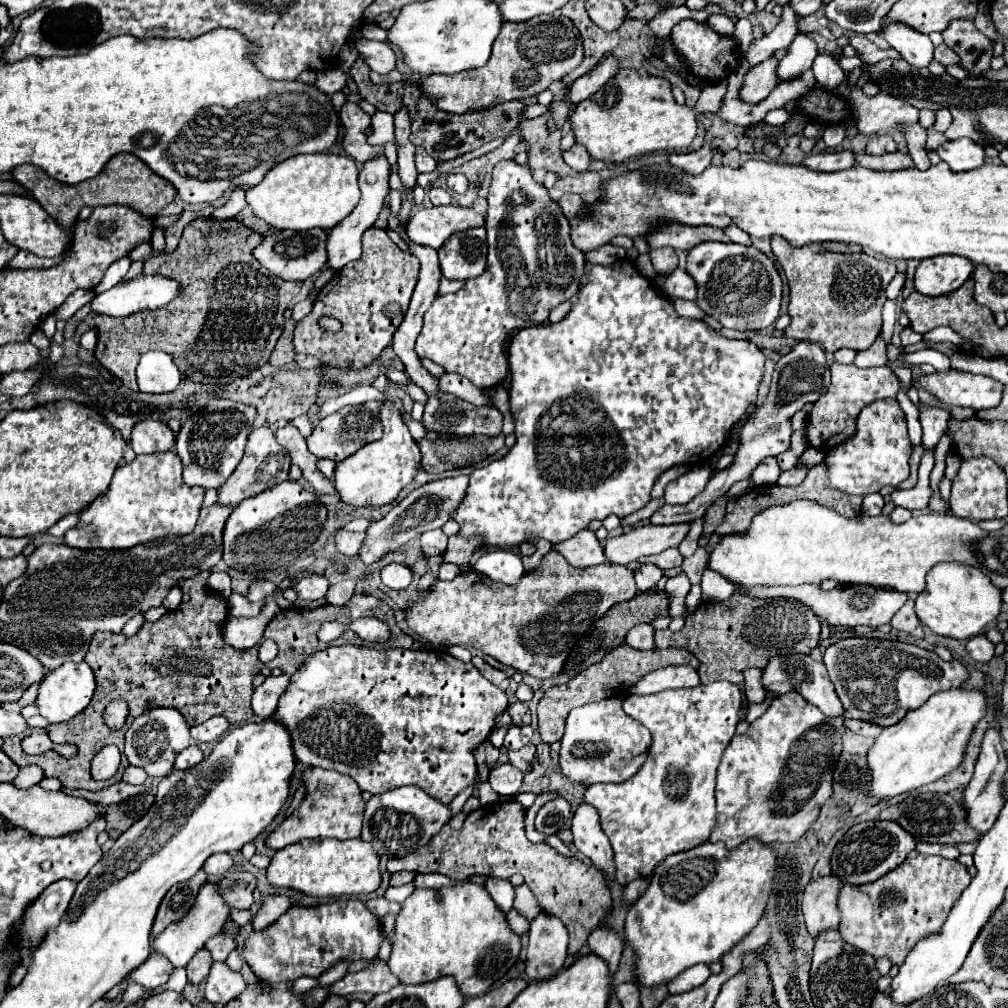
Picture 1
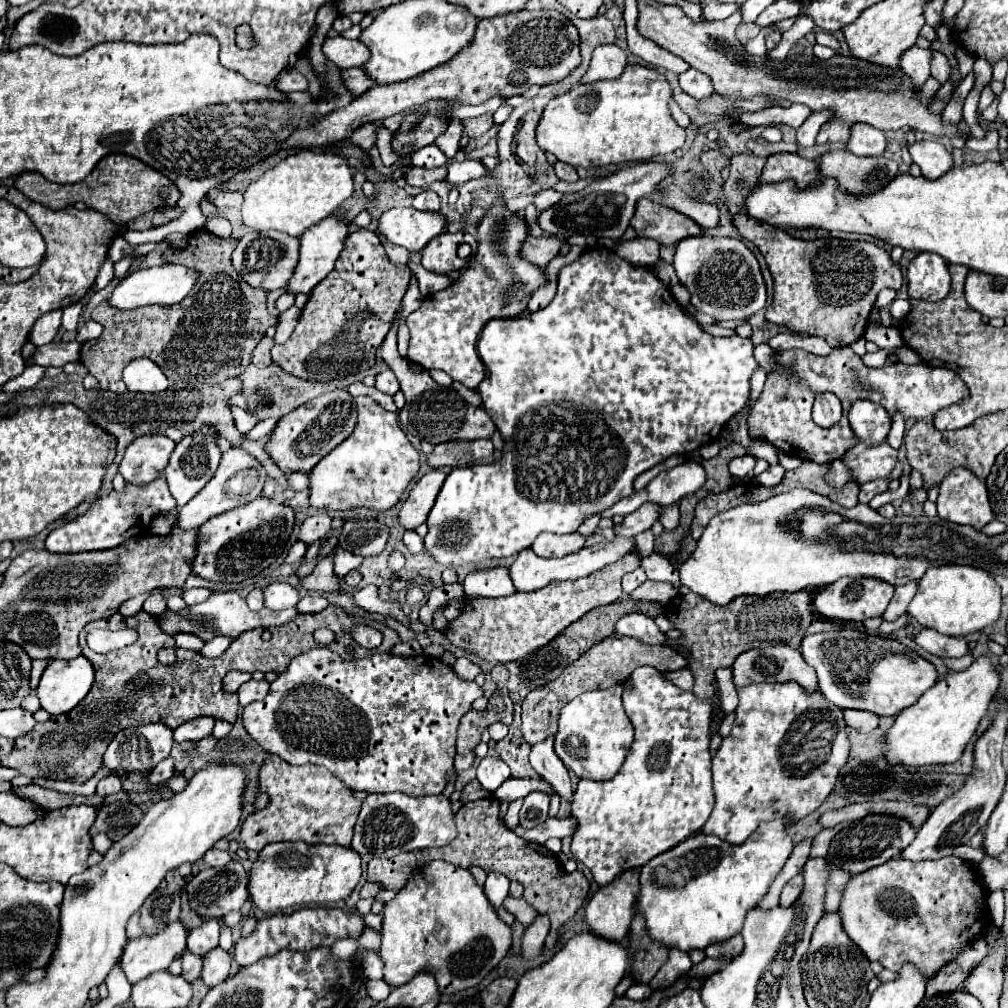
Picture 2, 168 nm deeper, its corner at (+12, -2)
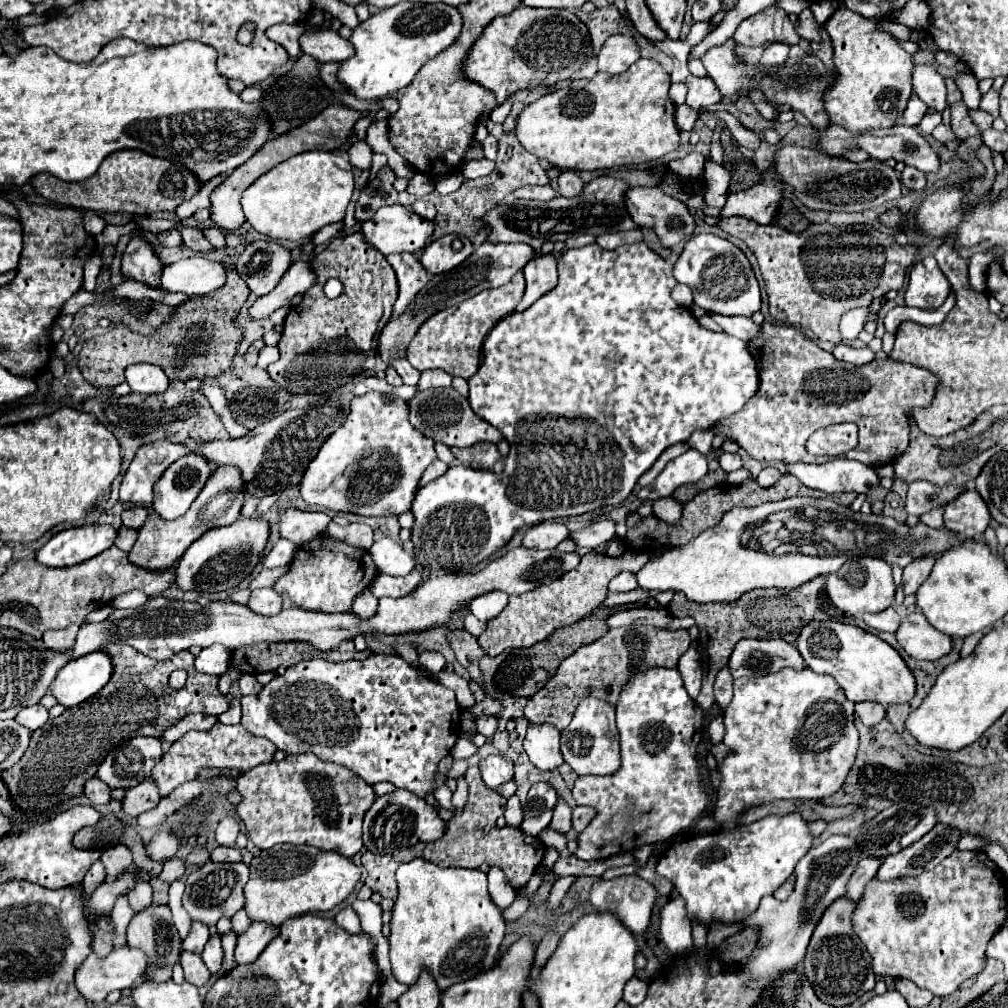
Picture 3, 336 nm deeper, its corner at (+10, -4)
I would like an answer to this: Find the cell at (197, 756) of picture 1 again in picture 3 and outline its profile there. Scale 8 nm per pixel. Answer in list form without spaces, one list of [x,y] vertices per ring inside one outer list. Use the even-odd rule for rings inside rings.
[[[146,778],[146,780],[142,780],[142,784],[126,790],[126,794],[122,798],[122,810],[128,816],[138,816],[146,810],[152,810],[158,802],[160,802],[158,788],[154,788],[154,782]]]

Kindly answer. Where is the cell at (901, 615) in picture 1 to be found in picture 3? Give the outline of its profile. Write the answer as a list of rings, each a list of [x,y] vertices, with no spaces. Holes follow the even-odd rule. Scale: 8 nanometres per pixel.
[[[922,556],[922,558],[916,558],[912,560],[906,568],[904,568],[904,578],[902,578],[902,584],[904,584],[904,592],[906,594],[914,594],[918,590],[918,586],[922,584],[922,580],[926,580],[926,576],[930,574],[932,566],[934,566],[934,560],[936,556]]]

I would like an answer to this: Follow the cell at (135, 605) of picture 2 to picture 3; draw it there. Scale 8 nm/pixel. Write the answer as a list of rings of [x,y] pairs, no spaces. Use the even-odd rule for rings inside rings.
[[[104,605],[100,608],[97,608],[96,610],[92,611],[86,618],[88,623],[91,622],[103,622],[114,612],[114,609],[110,606]]]

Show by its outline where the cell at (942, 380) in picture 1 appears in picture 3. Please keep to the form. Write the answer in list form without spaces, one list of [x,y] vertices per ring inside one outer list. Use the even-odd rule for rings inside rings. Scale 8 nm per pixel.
[[[764,322],[762,330],[756,338],[748,342],[750,354],[756,358],[760,364],[758,372],[758,390],[756,394],[744,404],[742,410],[736,414],[724,418],[718,422],[714,428],[716,434],[734,440],[744,448],[754,460],[776,460],[784,464],[794,464],[794,462],[806,462],[822,464],[830,458],[808,456],[804,450],[806,440],[810,434],[814,434],[818,428],[840,424],[840,422],[854,422],[860,430],[860,444],[858,448],[850,450],[844,458],[858,460],[862,464],[870,464],[872,468],[878,468],[882,464],[894,462],[906,448],[908,448],[908,416],[910,408],[920,406],[924,408],[930,404],[934,398],[934,388],[936,388],[936,376],[926,372],[924,368],[916,368],[912,364],[902,364],[902,362],[892,362],[886,358],[874,358],[872,362],[864,366],[854,366],[842,360],[836,360],[832,352],[826,352],[814,344],[806,334],[802,334],[800,328],[794,326],[778,326],[772,322]]]

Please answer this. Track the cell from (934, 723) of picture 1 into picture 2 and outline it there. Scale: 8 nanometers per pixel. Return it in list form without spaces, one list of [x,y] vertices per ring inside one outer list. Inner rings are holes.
[[[978,658],[964,672],[950,672],[928,688],[920,700],[902,710],[894,724],[884,732],[882,756],[890,766],[928,766],[956,762],[978,722],[986,714],[998,688],[998,670],[988,658]]]

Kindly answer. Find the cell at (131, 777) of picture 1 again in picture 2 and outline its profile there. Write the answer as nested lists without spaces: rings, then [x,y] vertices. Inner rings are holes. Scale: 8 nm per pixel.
[[[108,776],[108,778],[102,778],[98,782],[98,788],[96,788],[96,794],[100,796],[110,796],[110,794],[116,794],[122,790],[122,780],[118,776]]]

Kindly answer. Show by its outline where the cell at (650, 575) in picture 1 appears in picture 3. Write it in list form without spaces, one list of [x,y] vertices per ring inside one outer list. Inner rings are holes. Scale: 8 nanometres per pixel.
[[[622,572],[618,576],[614,576],[614,580],[610,580],[610,592],[630,592],[636,590],[636,576],[632,572]]]

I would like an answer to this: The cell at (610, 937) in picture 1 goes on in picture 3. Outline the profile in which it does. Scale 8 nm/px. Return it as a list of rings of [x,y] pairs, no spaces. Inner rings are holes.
[[[634,874],[618,876],[618,878],[612,878],[612,880],[596,880],[592,884],[592,890],[590,890],[590,902],[594,904],[594,908],[598,912],[612,910],[616,916],[620,916],[624,926],[628,930],[632,930],[634,934],[644,934],[644,930],[648,928],[656,900],[658,900],[656,888],[650,882],[646,882],[644,878],[634,876]]]

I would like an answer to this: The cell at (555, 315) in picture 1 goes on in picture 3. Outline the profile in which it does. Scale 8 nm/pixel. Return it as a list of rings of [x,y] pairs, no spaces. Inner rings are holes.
[[[552,254],[530,260],[522,272],[526,276],[526,292],[524,292],[524,298],[520,300],[520,304],[516,306],[516,310],[526,310],[542,294],[546,294],[548,288],[552,288],[558,282],[556,258]]]

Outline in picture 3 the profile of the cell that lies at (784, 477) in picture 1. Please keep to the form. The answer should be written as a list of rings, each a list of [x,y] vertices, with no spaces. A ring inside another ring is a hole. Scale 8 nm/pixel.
[[[764,468],[764,470],[758,474],[756,482],[758,482],[762,488],[770,488],[770,486],[774,486],[774,484],[778,482],[780,476],[782,476],[782,474],[780,474],[776,468]]]

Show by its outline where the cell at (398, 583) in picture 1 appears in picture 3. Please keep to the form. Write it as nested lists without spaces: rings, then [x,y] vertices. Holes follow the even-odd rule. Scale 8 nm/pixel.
[[[380,538],[372,544],[370,554],[382,574],[406,576],[414,568],[414,558],[392,538]]]

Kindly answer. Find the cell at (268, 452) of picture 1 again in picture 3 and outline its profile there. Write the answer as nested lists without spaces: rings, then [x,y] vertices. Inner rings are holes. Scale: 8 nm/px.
[[[218,468],[218,472],[212,472],[210,480],[206,482],[206,488],[202,488],[198,500],[194,500],[194,508],[190,508],[190,512],[186,512],[186,516],[166,522],[166,520],[158,520],[156,516],[150,514],[148,522],[138,532],[138,538],[132,546],[132,550],[128,552],[128,562],[138,568],[152,570],[152,572],[172,568],[176,564],[176,560],[186,552],[186,548],[194,540],[198,540],[204,532],[208,532],[212,528],[220,528],[220,526],[230,526],[234,520],[238,520],[244,498],[246,498],[246,492],[242,492],[242,480],[238,476],[238,470],[236,468]]]

